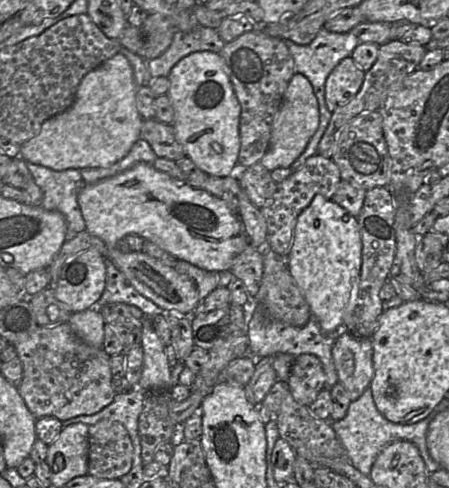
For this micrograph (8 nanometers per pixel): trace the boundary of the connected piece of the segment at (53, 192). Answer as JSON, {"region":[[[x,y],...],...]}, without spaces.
{"region":[[[25,162],[25,163],[28,170],[33,175],[33,179],[35,183],[40,187],[43,193],[43,201],[41,206],[46,210],[50,210],[50,211],[55,210],[63,214],[67,225],[67,238],[68,238],[68,233],[77,234],[86,230],[86,224],[83,219],[82,212],[78,203],[78,194],[81,191],[81,189],[86,185],[86,183],[79,169],[70,168],[62,171],[56,171],[53,169],[47,168],[45,166],[33,164],[31,162]]]}

